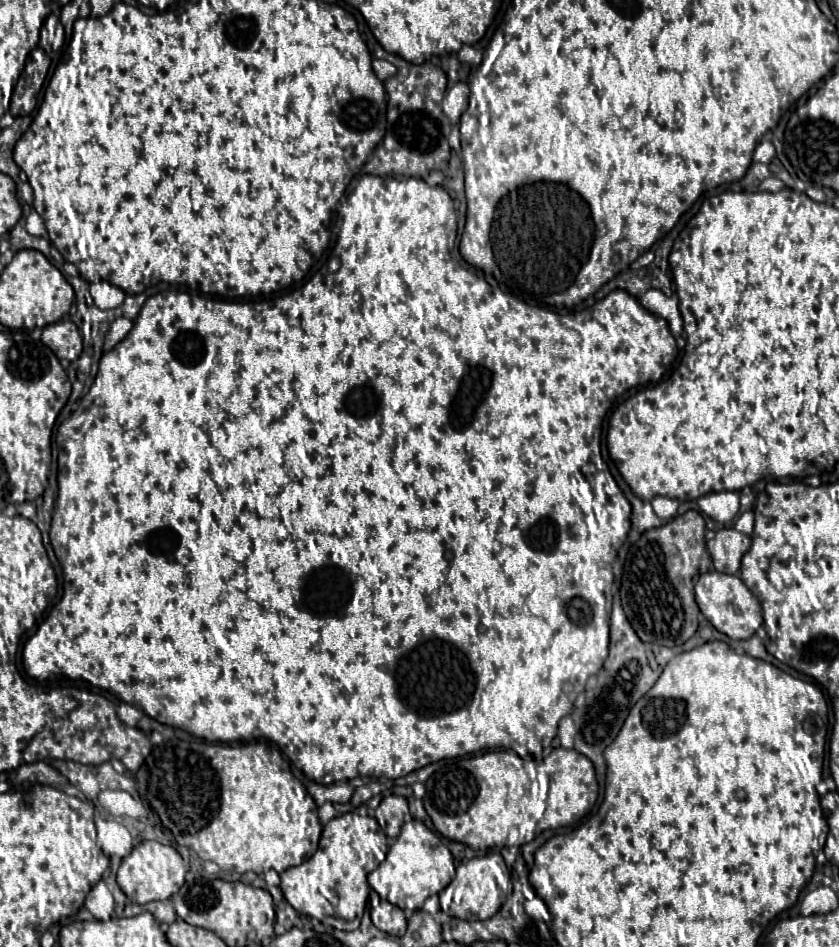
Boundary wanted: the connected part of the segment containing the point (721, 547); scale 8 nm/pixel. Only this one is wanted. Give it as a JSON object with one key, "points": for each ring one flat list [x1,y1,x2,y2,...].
{"points":[[722,528,712,540,708,540,708,552,714,568,724,574,738,574,740,560,750,548,750,536,734,530]]}

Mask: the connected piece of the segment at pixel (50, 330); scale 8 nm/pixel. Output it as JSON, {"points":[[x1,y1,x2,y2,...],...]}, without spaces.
{"points":[[60,320,48,324,42,330,42,342,62,360,76,360,82,352,82,336,72,320]]}

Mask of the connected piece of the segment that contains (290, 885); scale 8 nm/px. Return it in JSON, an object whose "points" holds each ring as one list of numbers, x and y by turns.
{"points":[[354,812,336,816,324,826,316,854,280,874,280,890,298,914,318,920,324,916,342,920,362,918,370,894,368,874,385,860,388,849,387,837,372,816]]}

